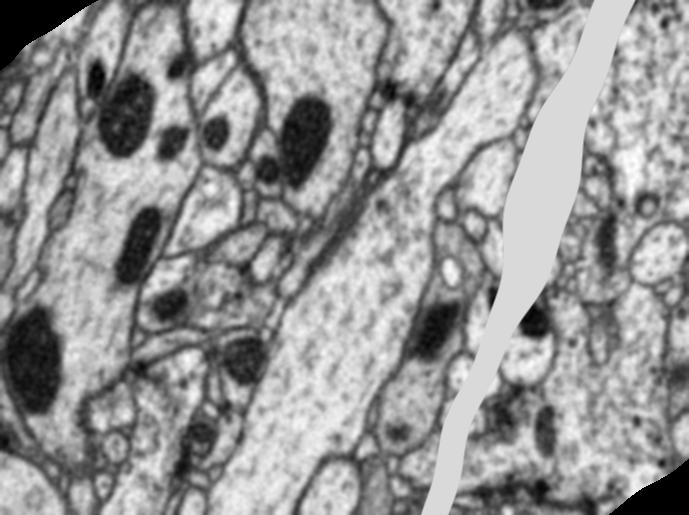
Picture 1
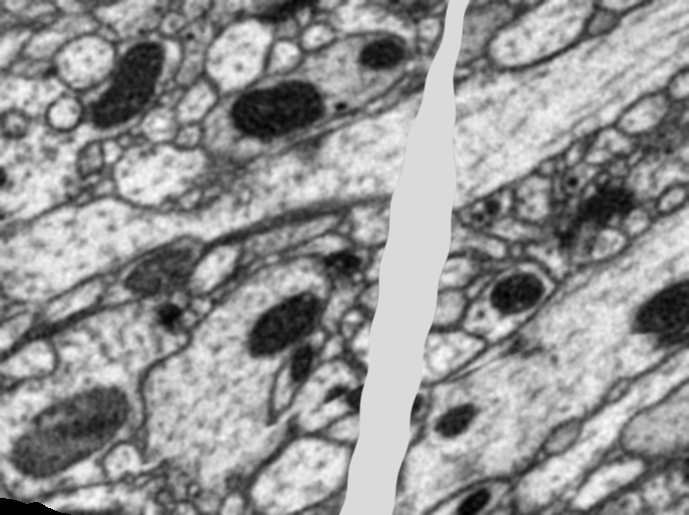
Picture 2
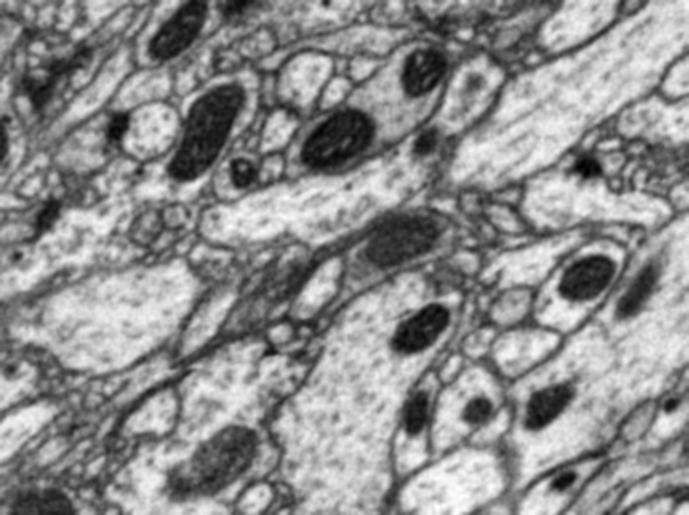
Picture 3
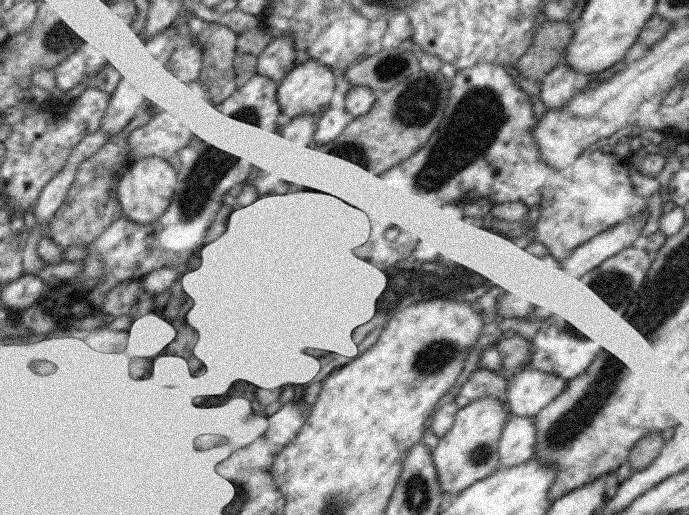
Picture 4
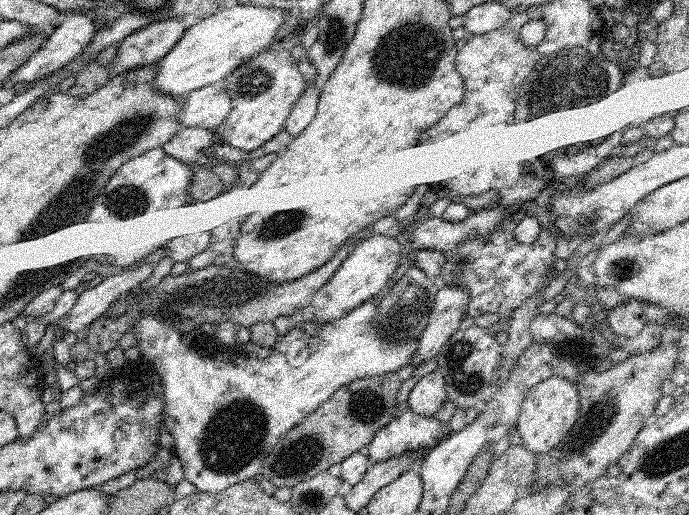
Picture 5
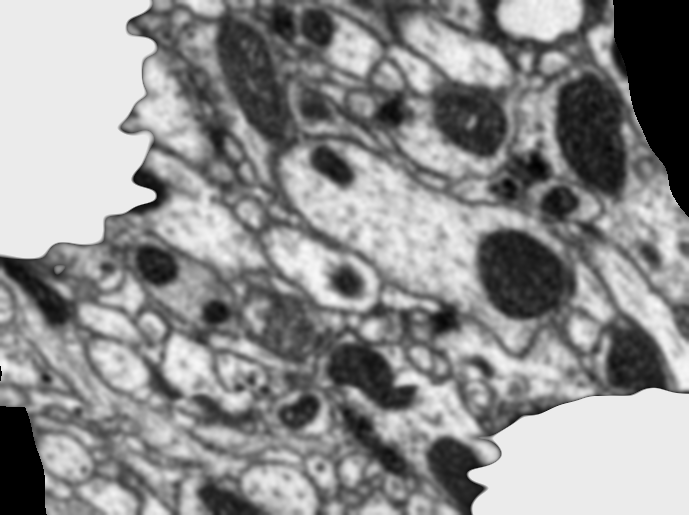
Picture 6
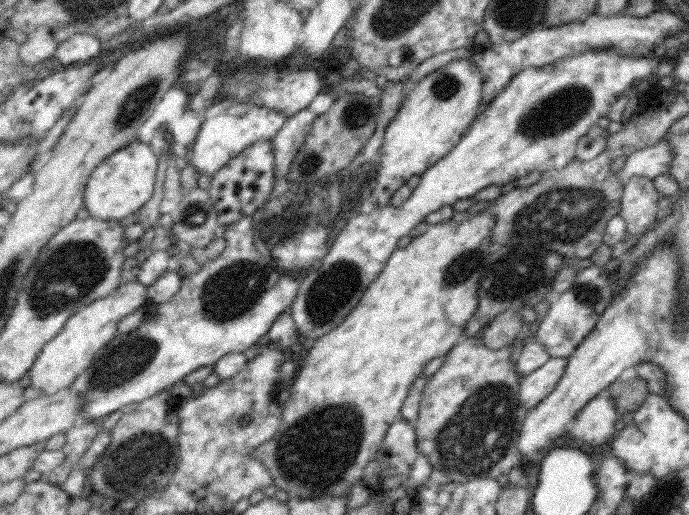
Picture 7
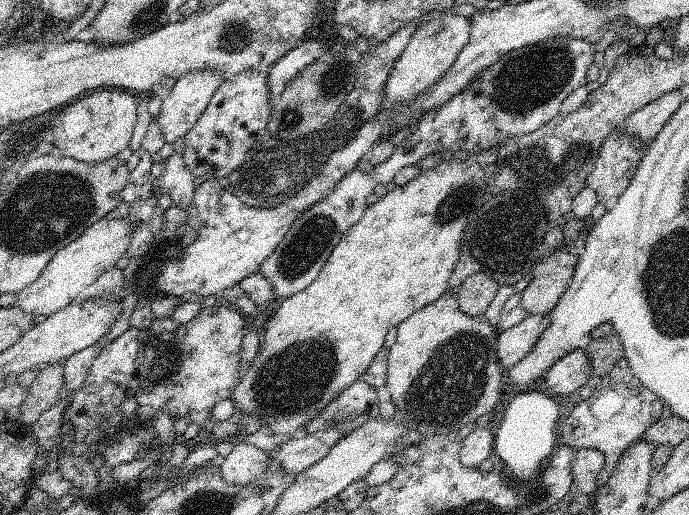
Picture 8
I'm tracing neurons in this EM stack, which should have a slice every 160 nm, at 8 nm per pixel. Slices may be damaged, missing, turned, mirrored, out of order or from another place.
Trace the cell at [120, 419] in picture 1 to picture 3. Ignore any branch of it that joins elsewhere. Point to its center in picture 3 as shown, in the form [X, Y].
[574, 197]

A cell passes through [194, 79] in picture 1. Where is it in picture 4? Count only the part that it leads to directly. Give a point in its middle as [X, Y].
[519, 444]

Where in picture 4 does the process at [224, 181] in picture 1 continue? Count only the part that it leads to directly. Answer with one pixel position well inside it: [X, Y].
[531, 391]

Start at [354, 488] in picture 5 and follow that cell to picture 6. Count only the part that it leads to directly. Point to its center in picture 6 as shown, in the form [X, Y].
[99, 319]

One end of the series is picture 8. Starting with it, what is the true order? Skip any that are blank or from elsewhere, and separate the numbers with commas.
8, 7, 6, 5, 4, 3, 2, 1

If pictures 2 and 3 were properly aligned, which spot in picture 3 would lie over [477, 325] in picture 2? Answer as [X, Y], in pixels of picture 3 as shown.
[547, 317]

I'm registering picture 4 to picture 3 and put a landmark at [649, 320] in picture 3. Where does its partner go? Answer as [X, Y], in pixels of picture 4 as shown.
[663, 336]

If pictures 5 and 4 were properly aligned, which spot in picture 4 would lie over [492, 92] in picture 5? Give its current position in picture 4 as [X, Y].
[244, 474]

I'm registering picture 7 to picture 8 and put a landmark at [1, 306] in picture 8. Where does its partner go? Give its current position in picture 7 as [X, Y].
[33, 368]

